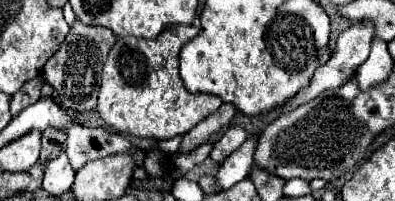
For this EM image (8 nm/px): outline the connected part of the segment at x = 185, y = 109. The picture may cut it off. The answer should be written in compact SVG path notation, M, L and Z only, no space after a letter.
M173 25L165 27L155 39L117 39L103 65L97 99L101 119L121 135L163 141L187 133L201 119L215 113L223 101L207 93L189 93L179 77L179 51L197 33L197 25Z

